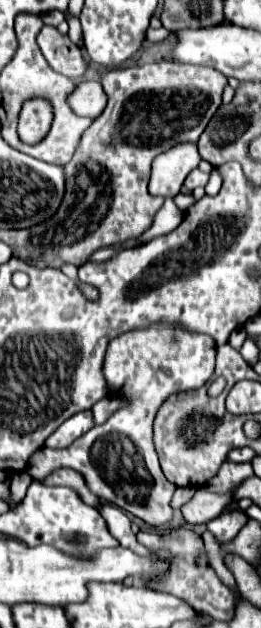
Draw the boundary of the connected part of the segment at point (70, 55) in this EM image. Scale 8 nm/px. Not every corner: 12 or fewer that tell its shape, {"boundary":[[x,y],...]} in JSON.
{"boundary":[[42,27],[36,41],[48,65],[70,78],[88,65],[80,49],[56,27]]}

